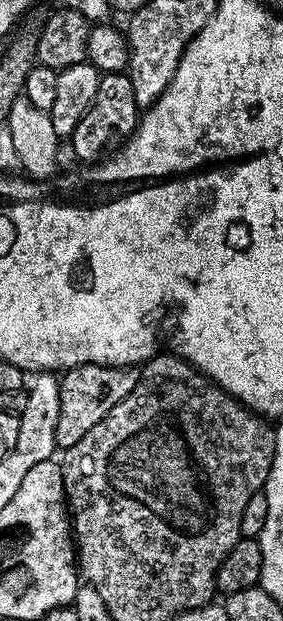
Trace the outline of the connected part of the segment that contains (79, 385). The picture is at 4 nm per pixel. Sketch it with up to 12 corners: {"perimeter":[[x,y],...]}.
{"perimeter":[[139,369],[61,373],[56,442],[76,446],[132,394]]}

